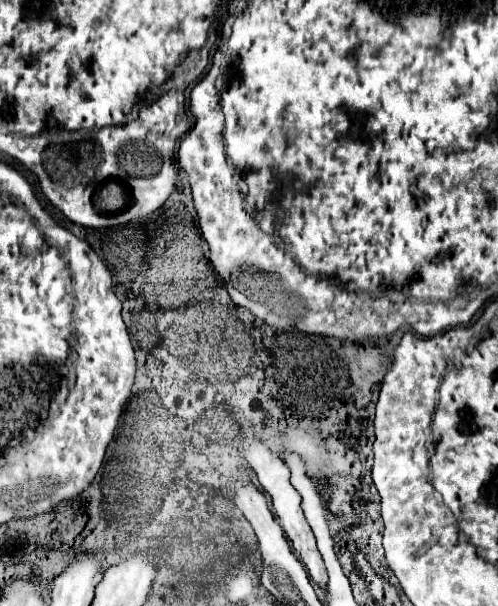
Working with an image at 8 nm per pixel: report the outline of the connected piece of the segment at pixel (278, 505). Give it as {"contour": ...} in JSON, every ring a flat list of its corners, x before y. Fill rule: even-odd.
{"contour":[[260,443,260,455,252,453,254,447,252,447,252,449,248,447,248,449,244,449,244,451,246,451,246,453,244,453,246,463,252,465,252,469,254,469,260,485,262,485,264,491,272,497,272,505,274,505,278,523,282,525,286,537,292,541,294,551,300,555,302,563,306,565,306,569,308,569,308,573,310,573,310,577,312,577,316,583,320,583,320,587,326,587,326,581,328,581,326,567,324,567,324,561,322,561,322,557,320,557,320,553,318,553,318,549,316,549,316,539,314,539,314,535,312,535,312,529,310,529,304,513,302,513,300,495,296,493,296,489,294,489,292,483,290,483,290,471,288,471,286,463,284,463,272,449,268,449,268,447,262,445,262,443],[254,463,256,463,256,465,254,465]]}

